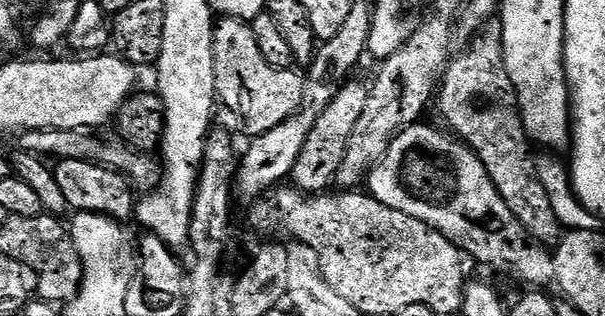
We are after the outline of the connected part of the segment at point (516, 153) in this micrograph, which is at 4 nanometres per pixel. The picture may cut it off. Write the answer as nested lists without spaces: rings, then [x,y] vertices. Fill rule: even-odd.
[[[492,22],[492,25],[469,46],[465,56],[457,55],[449,63],[438,85],[438,104],[440,100],[440,110],[449,126],[453,128],[451,131],[476,152],[478,158],[485,164],[499,194],[525,226],[525,230],[541,244],[556,246],[562,239],[562,226],[558,222],[558,214],[554,214],[554,206],[550,204],[550,194],[546,194],[546,186],[538,182],[534,155],[532,156],[531,150],[528,149],[530,147],[528,131],[524,128],[520,117],[514,82],[510,82],[510,74],[506,74],[500,30],[499,23]]]

